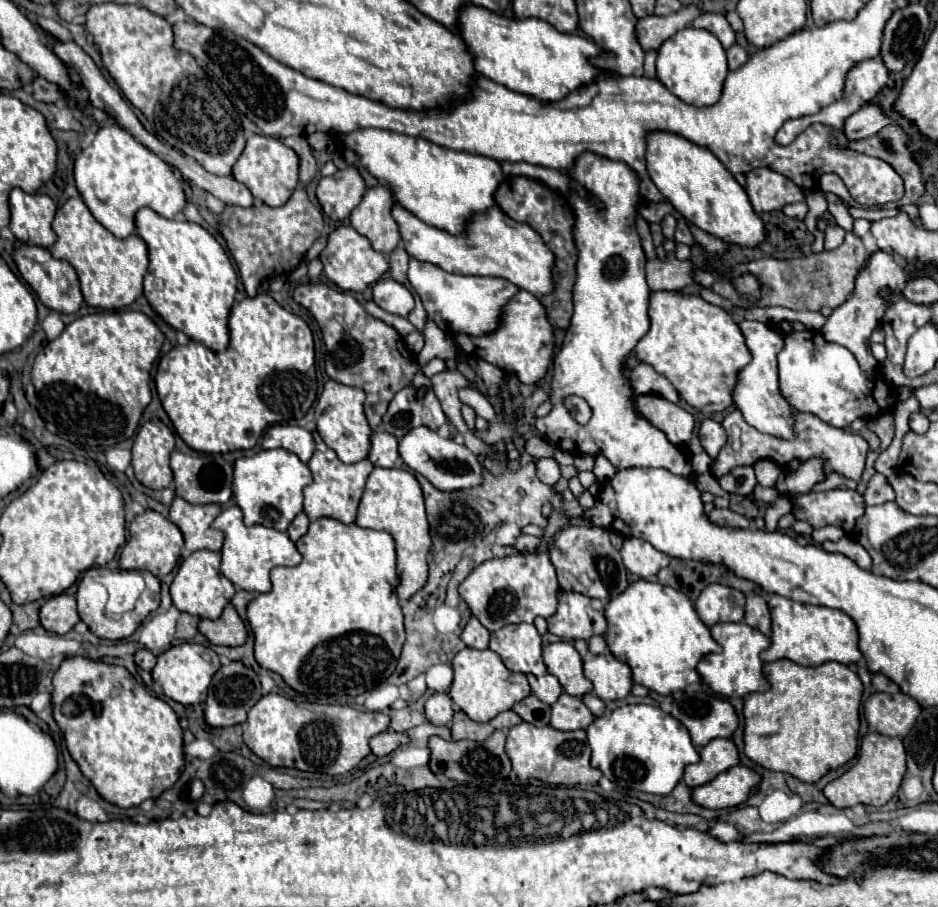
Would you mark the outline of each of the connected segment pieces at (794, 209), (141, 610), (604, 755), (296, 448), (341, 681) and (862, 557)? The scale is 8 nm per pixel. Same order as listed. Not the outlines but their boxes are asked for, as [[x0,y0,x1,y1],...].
[[783,201,809,219],[77,571,159,641],[587,705,699,795],[263,425,315,463],[247,519,405,695],[823,537,871,569]]

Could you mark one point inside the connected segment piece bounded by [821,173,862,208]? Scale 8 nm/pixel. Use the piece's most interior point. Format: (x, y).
(830, 183)

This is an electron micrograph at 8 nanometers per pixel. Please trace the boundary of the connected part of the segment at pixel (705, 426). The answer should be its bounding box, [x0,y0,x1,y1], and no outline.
[699,419,727,457]

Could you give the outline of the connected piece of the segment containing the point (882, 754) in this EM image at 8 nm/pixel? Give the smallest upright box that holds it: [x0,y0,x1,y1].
[823,731,907,809]

